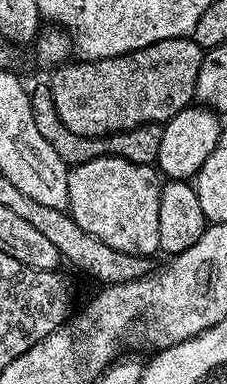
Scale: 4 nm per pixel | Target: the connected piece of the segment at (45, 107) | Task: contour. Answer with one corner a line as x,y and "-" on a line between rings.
43,85
36,91
32,90
30,96
31,112
33,121
37,121
37,130
41,133
41,137
45,137
45,141
49,141
49,145
53,145
57,157
61,157
61,161
65,161
68,165
93,161
102,155
116,155
134,163
154,164
156,162
157,152
161,150
161,133
163,132
160,124
146,123
128,131
121,131
117,135
104,135
102,139
90,139
81,137
77,133
69,133
69,129
61,125
61,117
57,117
57,109
53,105
50,86

